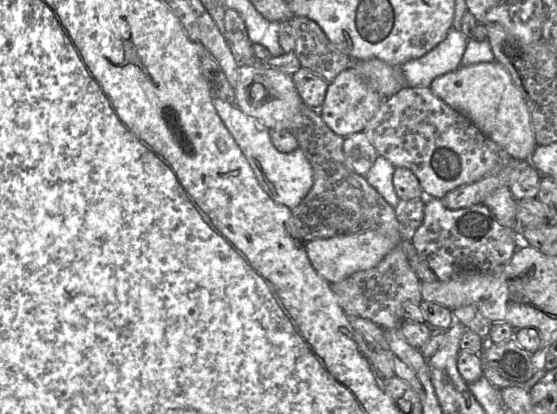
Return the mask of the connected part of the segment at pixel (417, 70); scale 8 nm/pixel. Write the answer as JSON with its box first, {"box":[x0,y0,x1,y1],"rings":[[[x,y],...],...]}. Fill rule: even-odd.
{"box":[401,27,469,87],"rings":[[[451,27],[446,38],[436,45],[432,50],[422,57],[409,60],[401,65],[402,72],[405,75],[408,87],[430,87],[432,81],[440,75],[456,70],[460,67],[469,39],[463,34]]]}

